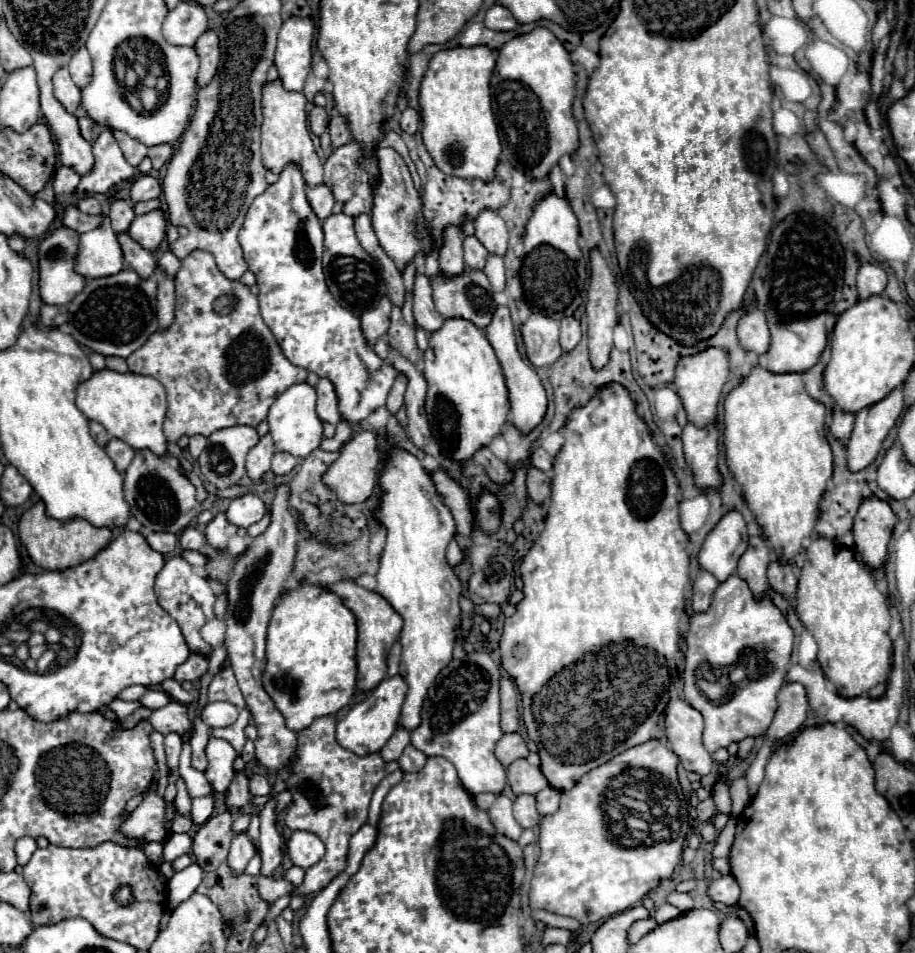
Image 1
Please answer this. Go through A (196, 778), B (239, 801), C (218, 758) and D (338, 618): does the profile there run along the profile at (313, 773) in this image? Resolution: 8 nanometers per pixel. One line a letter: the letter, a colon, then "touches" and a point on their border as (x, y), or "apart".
A: apart
B: apart
C: apart
D: touches (314, 720)

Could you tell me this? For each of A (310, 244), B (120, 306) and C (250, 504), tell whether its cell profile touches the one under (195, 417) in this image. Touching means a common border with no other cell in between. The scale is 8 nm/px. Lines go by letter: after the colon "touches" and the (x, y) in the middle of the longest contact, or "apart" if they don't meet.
A: touches (276, 338)
B: touches (143, 343)
C: apart

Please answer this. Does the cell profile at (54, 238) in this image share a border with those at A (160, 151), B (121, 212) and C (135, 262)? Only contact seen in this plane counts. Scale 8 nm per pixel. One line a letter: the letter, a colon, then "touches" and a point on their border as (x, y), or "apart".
A: apart
B: apart
C: apart

